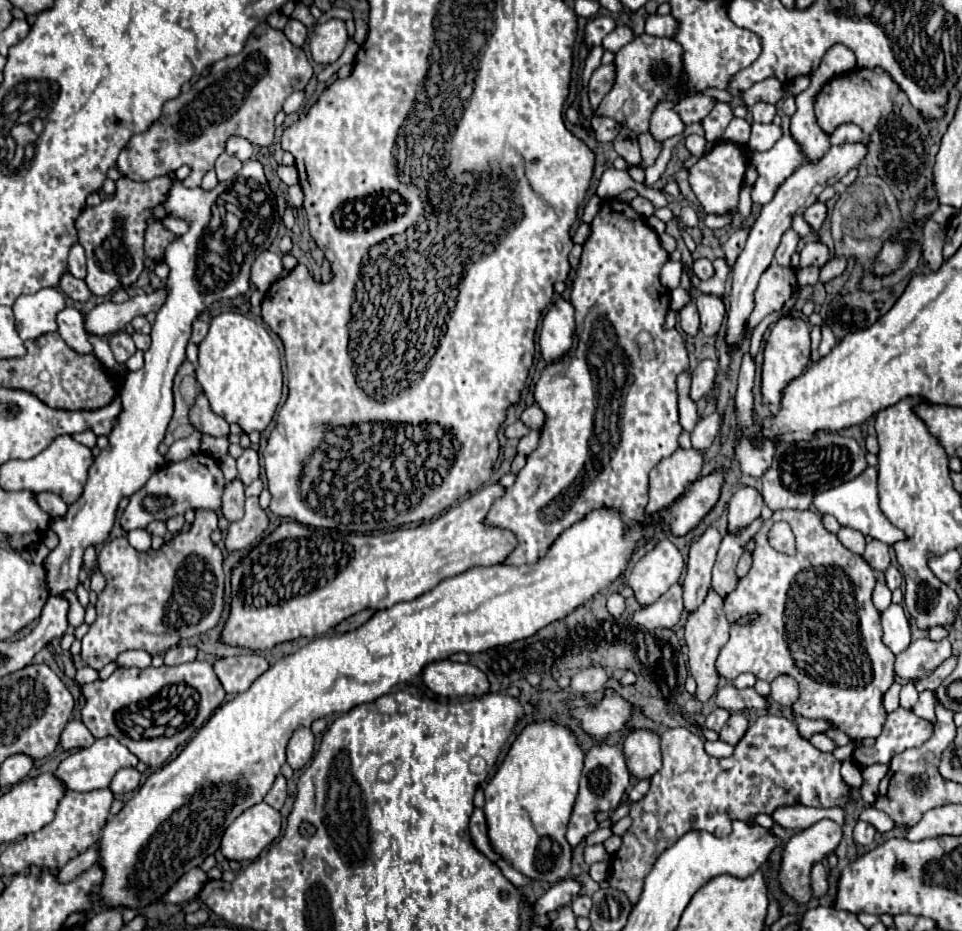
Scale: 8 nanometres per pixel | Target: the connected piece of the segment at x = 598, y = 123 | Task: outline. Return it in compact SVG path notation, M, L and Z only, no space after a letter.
M593 116L591 126L595 130L595 140L599 142L613 142L613 138L617 138L621 130L619 122L615 122L613 118L603 118L603 116Z

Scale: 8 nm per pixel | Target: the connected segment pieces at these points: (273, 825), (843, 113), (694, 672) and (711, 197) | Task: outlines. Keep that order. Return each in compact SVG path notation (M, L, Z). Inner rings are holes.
M265 802L243 812L223 834L221 852L227 860L255 860L281 832L281 814Z
M859 68L853 74L837 76L829 80L815 98L815 116L817 124L825 134L831 134L839 124L853 122L863 128L865 134L871 134L877 122L891 110L891 100L899 92L897 84L883 70L867 70Z
M711 590L707 594L705 602L699 606L699 610L689 614L687 624L685 624L685 640L687 640L687 648L689 648L689 672L697 682L695 696L701 702L707 702L715 694L717 682L719 682L719 674L715 668L717 654L721 652L721 648L729 640L729 622L727 622L725 612L723 612L723 598L717 592Z
M719 142L711 154L703 156L697 164L689 168L689 182L693 192L697 194L699 202L703 204L705 212L709 214L727 214L733 210L739 202L739 190L743 182L745 168L749 164L749 158L745 154L745 148L741 150L737 144L731 142ZM741 156L743 156L743 168L741 168Z

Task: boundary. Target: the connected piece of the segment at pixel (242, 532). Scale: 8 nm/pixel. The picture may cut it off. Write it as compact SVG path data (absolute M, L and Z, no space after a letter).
M247 498L245 502L245 516L237 522L233 522L225 534L225 546L227 550L241 550L255 540L261 538L269 524L269 518L265 510L261 510L257 498Z

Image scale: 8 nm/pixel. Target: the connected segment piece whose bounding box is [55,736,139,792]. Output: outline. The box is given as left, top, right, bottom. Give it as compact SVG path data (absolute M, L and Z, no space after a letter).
M105 736L95 740L93 746L83 748L75 754L71 754L69 758L65 758L59 766L59 770L55 772L67 786L67 790L75 790L75 792L89 792L89 790L97 790L97 788L109 788L113 776L117 770L121 768L129 768L129 766L137 766L137 756L129 752L127 746L123 746L119 740L115 740L113 736Z

